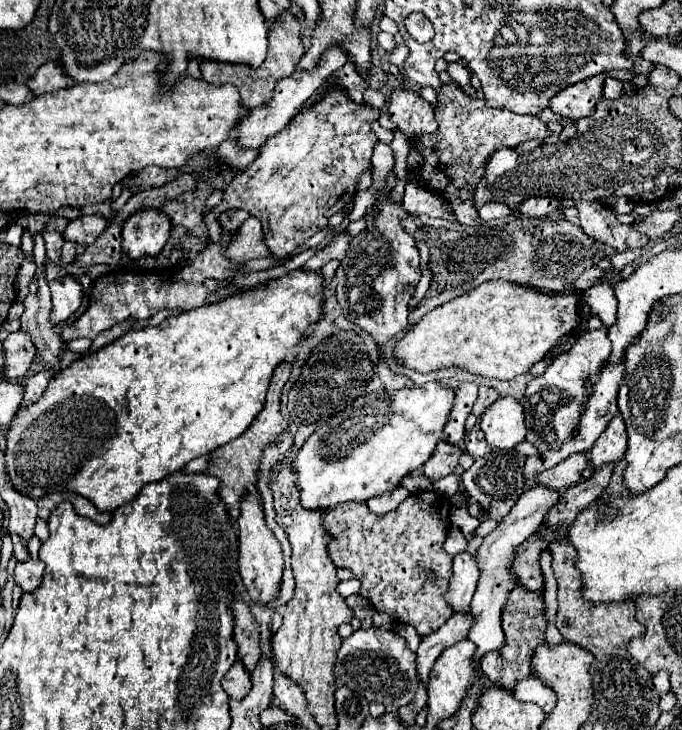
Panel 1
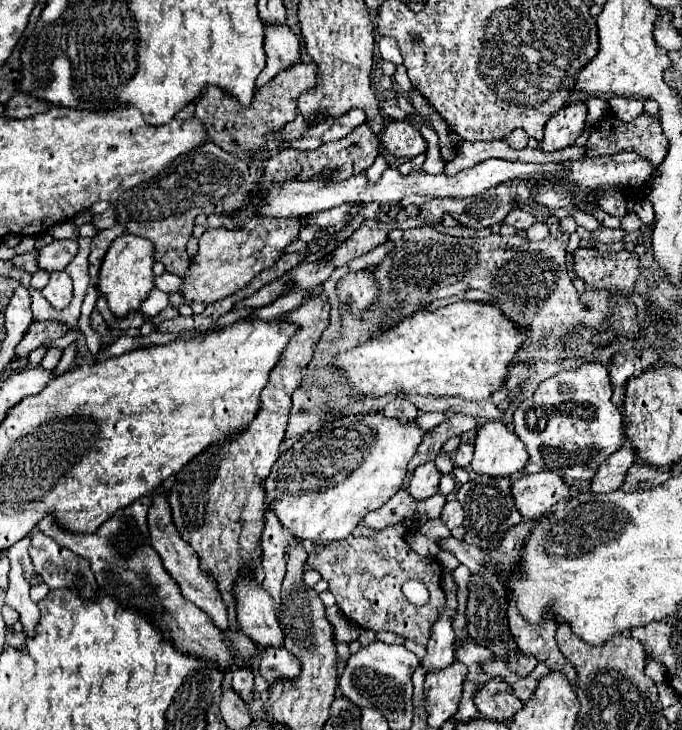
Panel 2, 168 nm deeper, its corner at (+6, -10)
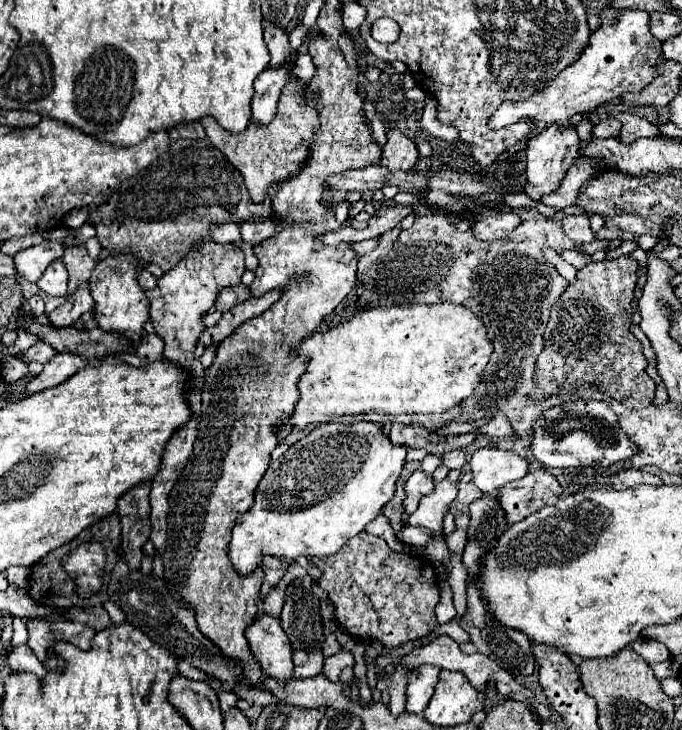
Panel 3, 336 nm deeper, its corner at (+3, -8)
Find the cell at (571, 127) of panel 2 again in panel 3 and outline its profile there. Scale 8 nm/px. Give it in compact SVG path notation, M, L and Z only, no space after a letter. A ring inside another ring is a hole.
M567 124L567 126L549 126L547 130L541 130L539 134L535 134L533 138L529 138L527 142L527 170L525 170L525 178L527 178L527 196L533 200L539 200L541 196L553 192L561 178L565 176L565 172L569 170L569 166L575 162L577 158L577 150L579 150L579 136L575 126Z

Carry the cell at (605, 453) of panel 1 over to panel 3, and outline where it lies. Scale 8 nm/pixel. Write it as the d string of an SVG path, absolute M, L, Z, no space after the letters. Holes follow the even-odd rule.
M621 468L615 474L611 474L609 484L615 490L625 490L625 488L631 488L631 486L637 486L637 484L663 484L663 482L661 482L659 476L649 474L645 470L639 470L639 468Z

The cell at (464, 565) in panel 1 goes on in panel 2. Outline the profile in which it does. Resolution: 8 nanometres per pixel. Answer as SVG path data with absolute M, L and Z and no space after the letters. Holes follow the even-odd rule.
M444 572L442 574L442 590L446 592L446 608L440 612L438 622L432 626L432 636L428 642L428 654L422 658L422 666L426 672L438 672L454 662L454 630L452 630L452 618L456 614L456 586L452 582L452 574Z

